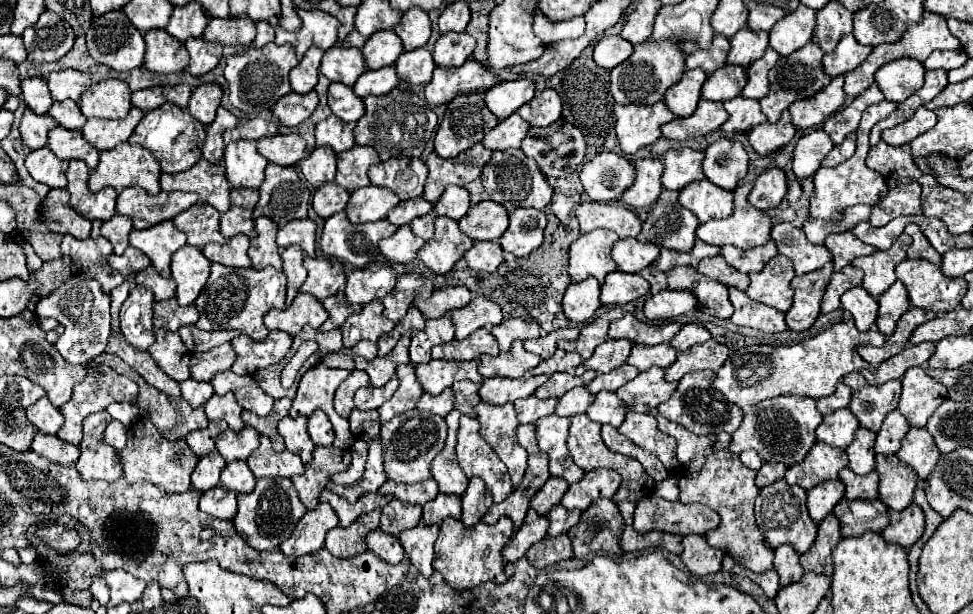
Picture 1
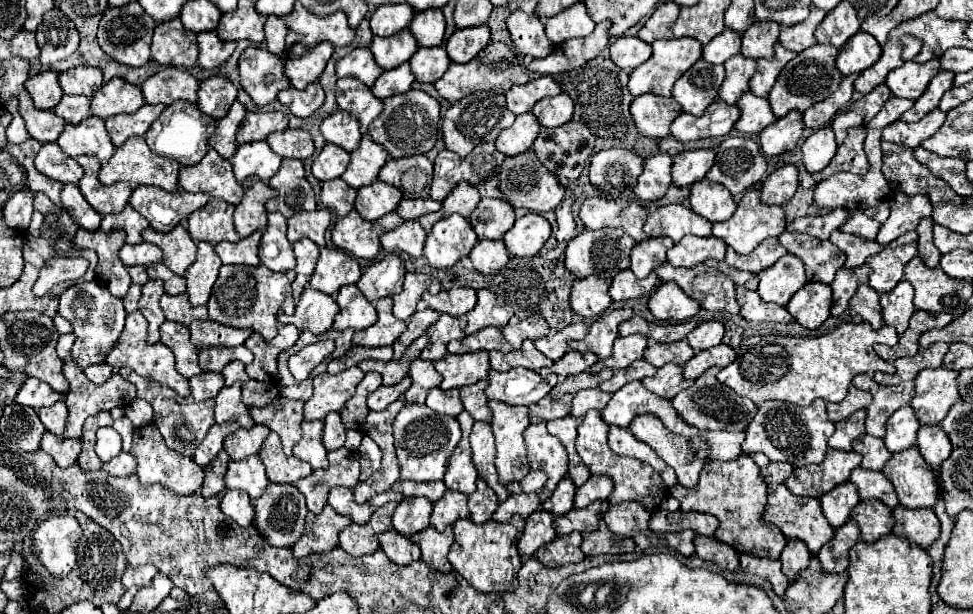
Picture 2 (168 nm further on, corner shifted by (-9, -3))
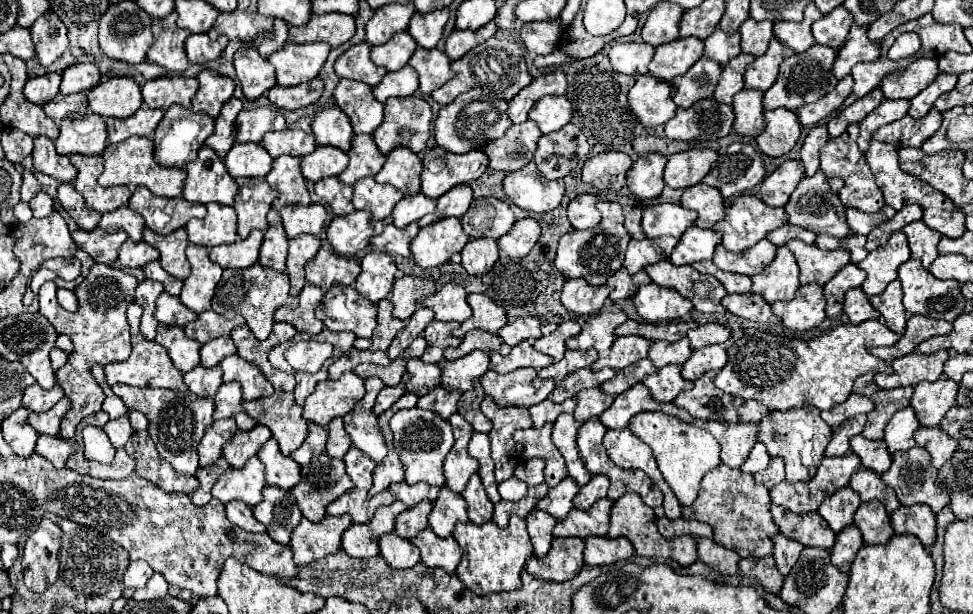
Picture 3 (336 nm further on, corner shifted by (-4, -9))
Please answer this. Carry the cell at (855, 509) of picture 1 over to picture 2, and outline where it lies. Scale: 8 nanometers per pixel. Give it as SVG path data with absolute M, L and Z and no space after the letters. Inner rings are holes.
M861 500L851 510L851 520L859 524L863 542L879 540L881 536L889 534L895 524L891 508L885 506L881 500L865 500L865 502Z

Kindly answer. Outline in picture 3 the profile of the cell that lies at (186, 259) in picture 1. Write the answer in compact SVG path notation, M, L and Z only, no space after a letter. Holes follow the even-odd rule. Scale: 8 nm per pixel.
M190 244L186 254L190 260L192 272L184 280L180 298L190 310L200 314L204 310L210 310L210 306L212 306L212 296L214 296L216 284L220 282L222 268L208 258L208 248L204 248L204 246Z

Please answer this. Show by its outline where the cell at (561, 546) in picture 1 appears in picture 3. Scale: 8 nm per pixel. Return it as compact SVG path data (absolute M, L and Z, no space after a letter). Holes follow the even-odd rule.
M556 538L544 558L530 556L526 560L526 572L536 578L566 582L582 570L584 566L582 552L584 552L582 538Z

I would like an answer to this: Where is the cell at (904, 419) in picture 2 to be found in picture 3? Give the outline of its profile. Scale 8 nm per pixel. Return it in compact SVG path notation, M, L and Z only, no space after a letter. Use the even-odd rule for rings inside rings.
M908 406L906 410L898 410L892 420L886 426L886 444L890 454L898 452L898 450L908 450L912 446L916 446L914 442L914 432L918 430L918 418L914 414L914 408Z

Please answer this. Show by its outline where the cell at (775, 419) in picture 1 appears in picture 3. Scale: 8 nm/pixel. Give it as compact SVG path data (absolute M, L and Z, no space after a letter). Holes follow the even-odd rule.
M814 406L792 408L786 412L772 412L760 422L758 440L766 444L770 456L780 456L786 464L786 482L808 482L816 476L816 468L824 458L824 450L832 438L832 428L820 418Z

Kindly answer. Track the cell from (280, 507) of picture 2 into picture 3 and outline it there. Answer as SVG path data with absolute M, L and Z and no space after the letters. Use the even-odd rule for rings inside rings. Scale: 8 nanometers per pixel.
M266 486L262 496L262 502L254 508L256 520L260 520L268 528L270 538L280 544L288 544L292 530L302 520L302 512L296 506L292 492L276 486Z

